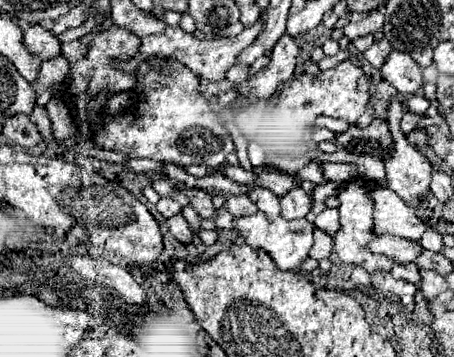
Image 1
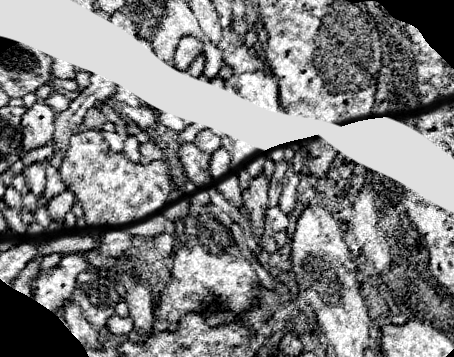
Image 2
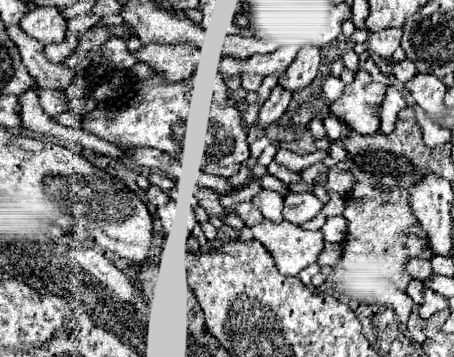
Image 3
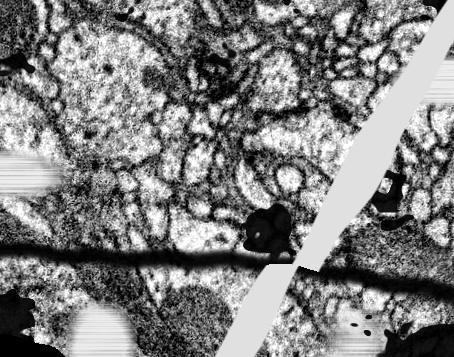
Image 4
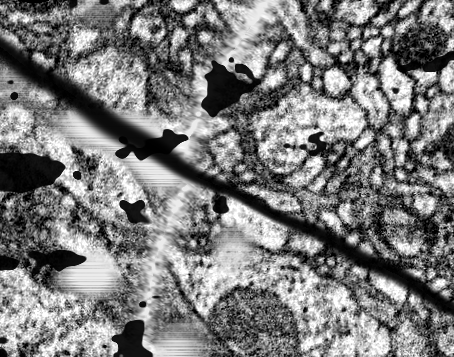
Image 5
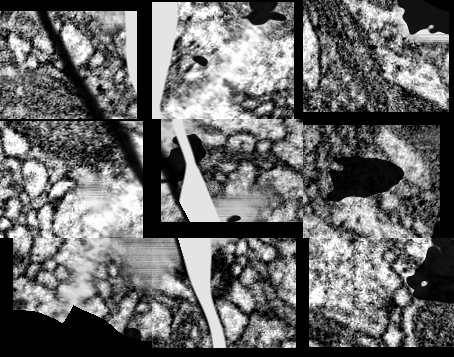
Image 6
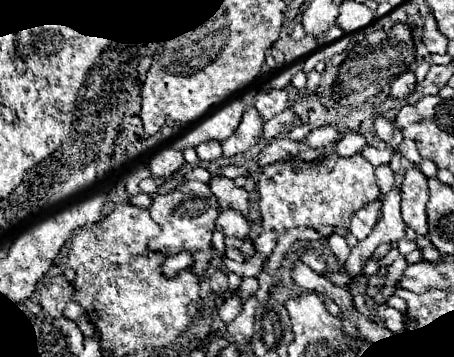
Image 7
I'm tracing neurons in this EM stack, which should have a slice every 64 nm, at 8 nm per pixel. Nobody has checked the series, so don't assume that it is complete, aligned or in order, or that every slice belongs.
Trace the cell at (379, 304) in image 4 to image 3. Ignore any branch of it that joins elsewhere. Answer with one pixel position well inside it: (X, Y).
(433, 304)

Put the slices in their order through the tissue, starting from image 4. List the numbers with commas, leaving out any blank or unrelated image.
4, 6, 7, 5, 2, 1, 3

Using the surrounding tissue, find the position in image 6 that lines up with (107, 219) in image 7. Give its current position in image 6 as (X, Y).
(327, 225)

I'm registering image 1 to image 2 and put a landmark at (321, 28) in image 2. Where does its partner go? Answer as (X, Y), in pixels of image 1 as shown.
(290, 336)

